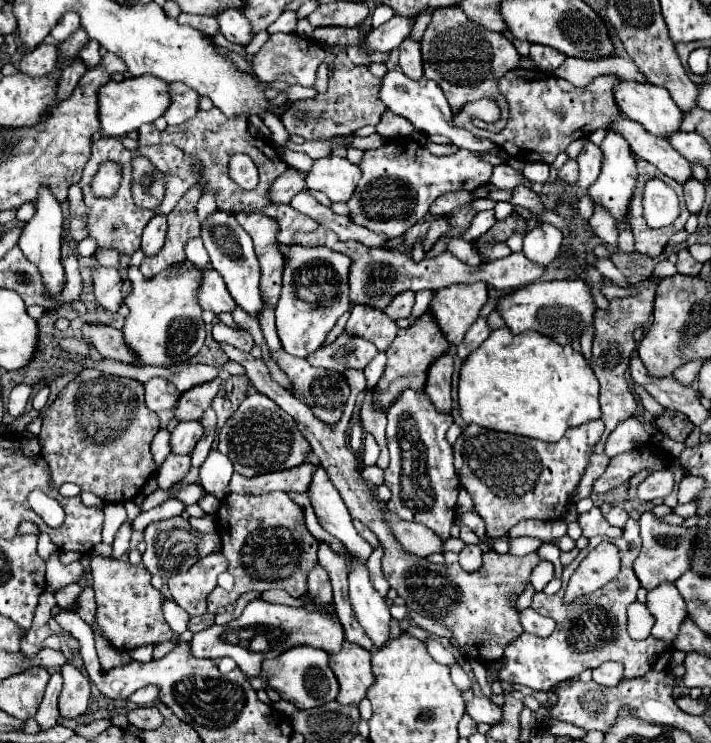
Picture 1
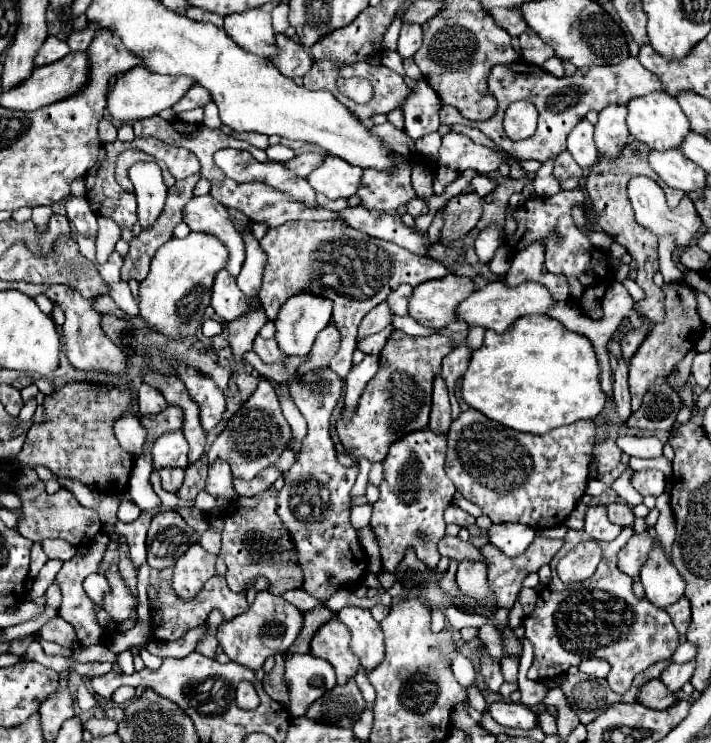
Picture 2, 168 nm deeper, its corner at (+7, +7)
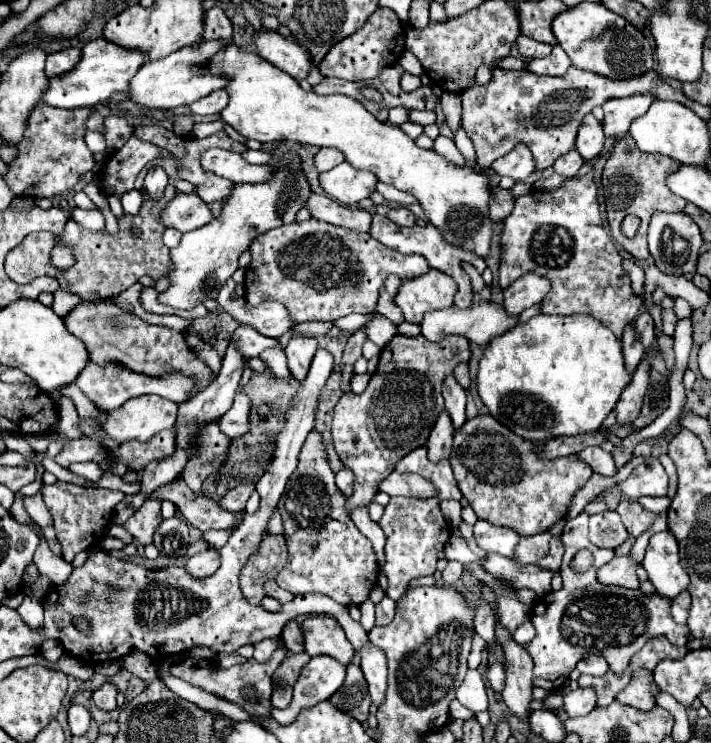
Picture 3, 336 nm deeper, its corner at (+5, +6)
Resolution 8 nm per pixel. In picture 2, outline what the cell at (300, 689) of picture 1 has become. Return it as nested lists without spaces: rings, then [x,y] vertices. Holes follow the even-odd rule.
[[[311,654],[285,656],[285,680],[291,694],[291,718],[303,716],[317,698],[337,684],[333,666]]]

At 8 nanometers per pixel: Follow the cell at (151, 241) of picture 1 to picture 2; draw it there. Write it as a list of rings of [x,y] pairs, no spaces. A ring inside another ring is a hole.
[[[137,162],[129,168],[129,178],[135,186],[139,224],[147,228],[159,218],[167,198],[161,168],[155,162]]]

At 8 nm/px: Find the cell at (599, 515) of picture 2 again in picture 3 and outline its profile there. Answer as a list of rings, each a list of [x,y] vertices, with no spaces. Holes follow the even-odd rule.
[[[605,511],[589,519],[589,541],[597,547],[617,549],[629,537],[617,511]]]

